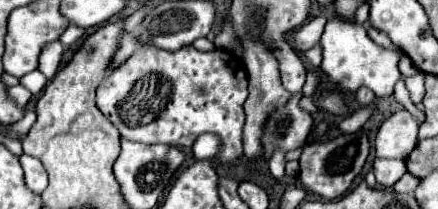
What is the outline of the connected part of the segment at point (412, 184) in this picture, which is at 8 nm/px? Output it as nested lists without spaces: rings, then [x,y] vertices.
[[[402,175],[400,177],[400,181],[392,187],[396,193],[412,193],[414,189],[416,189],[416,183],[418,183],[418,179],[414,177],[414,175]]]

